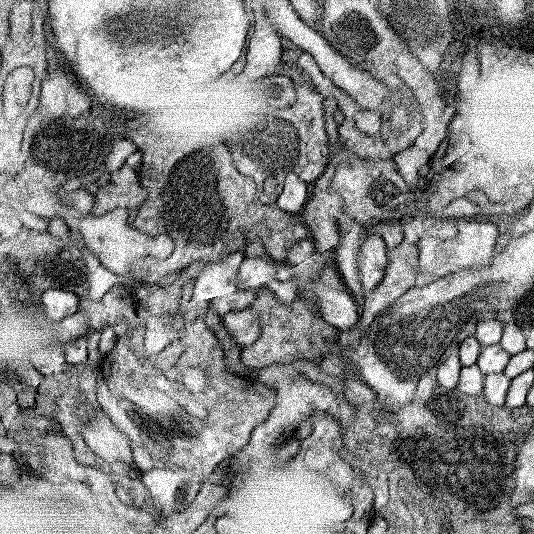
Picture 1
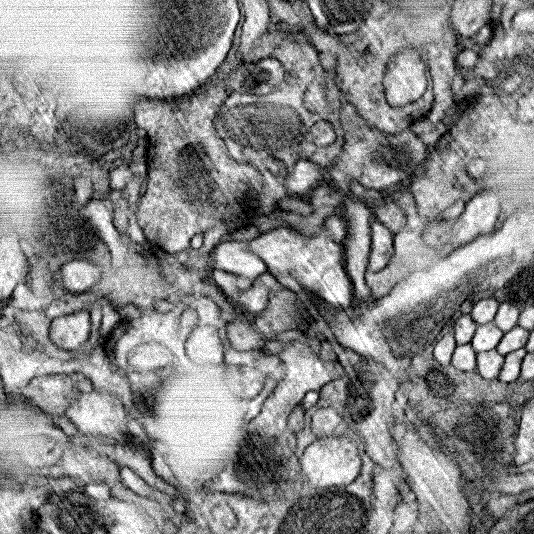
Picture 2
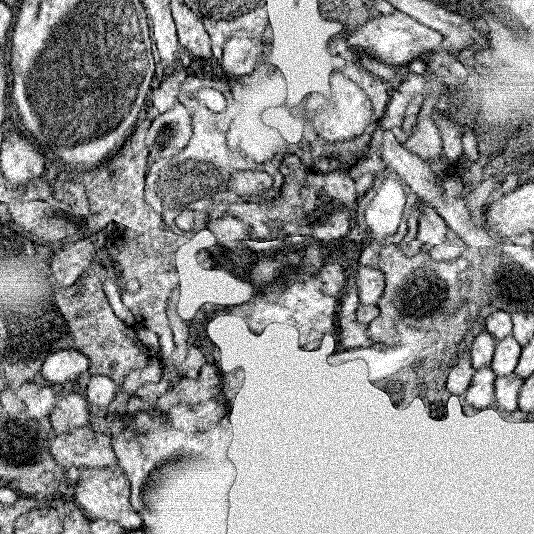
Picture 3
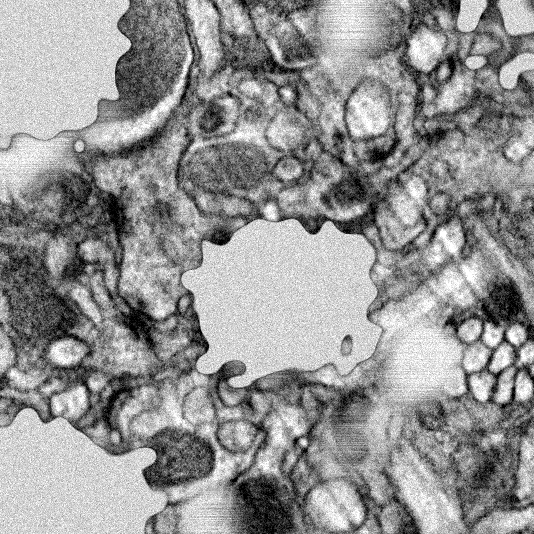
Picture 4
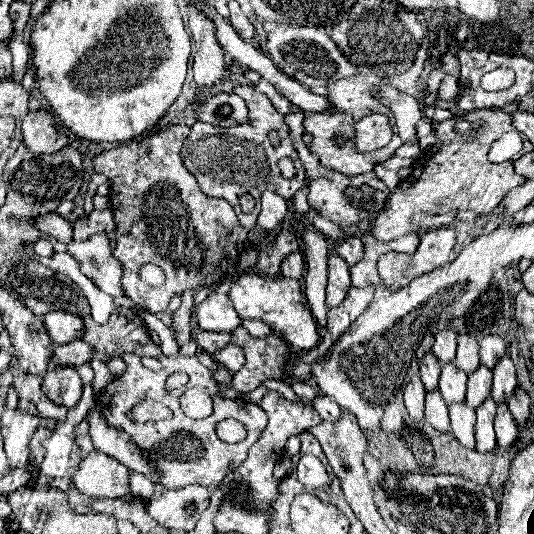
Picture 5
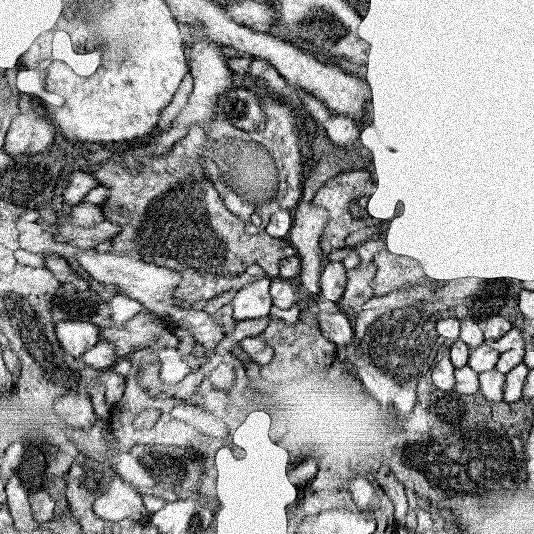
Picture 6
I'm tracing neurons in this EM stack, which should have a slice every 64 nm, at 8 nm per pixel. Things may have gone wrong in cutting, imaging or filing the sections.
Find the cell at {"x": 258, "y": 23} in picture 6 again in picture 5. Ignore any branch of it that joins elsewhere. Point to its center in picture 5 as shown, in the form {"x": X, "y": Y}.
{"x": 240, "y": 22}

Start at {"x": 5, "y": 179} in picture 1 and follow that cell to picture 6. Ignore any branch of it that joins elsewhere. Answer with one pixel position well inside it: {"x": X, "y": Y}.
{"x": 6, "y": 234}

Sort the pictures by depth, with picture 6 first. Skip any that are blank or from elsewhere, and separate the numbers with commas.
6, 1, 5, 2, 4, 3

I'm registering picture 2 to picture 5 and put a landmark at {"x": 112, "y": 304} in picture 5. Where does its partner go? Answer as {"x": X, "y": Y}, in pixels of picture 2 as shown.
{"x": 132, "y": 249}

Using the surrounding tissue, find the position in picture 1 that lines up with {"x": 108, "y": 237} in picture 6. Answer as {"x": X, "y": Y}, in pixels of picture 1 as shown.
{"x": 137, "y": 205}

